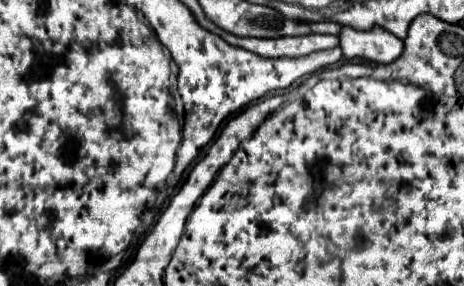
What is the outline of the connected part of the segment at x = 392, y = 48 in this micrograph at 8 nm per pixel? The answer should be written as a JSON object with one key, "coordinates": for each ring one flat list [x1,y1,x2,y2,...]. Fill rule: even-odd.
{"coordinates":[[345,26,339,34,339,40,345,58,365,58,377,64,389,64,397,60,405,48,401,38,381,26,373,26,367,32]]}

